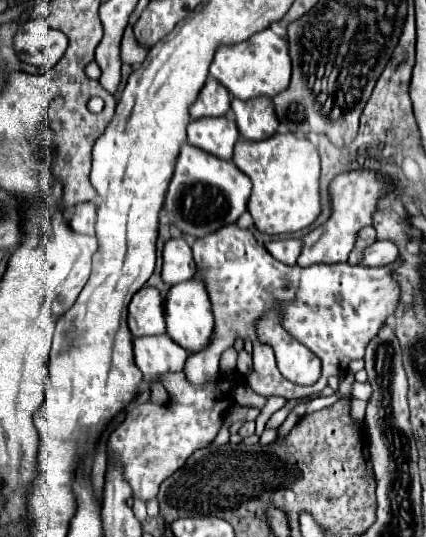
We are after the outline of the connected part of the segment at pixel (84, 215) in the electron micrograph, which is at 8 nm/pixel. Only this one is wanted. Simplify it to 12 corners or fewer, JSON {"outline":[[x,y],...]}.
{"outline":[[79,202],[69,228],[93,234],[97,204]]}

